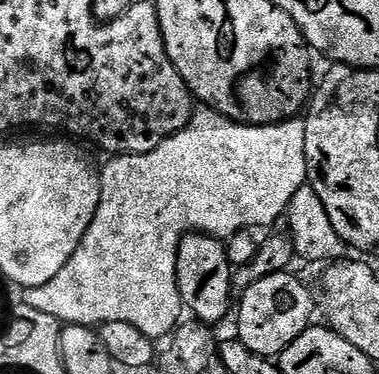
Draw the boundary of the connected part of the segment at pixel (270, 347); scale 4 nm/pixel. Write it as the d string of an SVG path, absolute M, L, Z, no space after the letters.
M284 272L275 275L267 275L264 279L257 280L247 290L242 291L240 300L237 302L237 314L239 310L239 334L238 341L245 343L253 352L257 352L266 358L275 358L297 340L312 325L311 319L311 294L291 275L291 272Z

